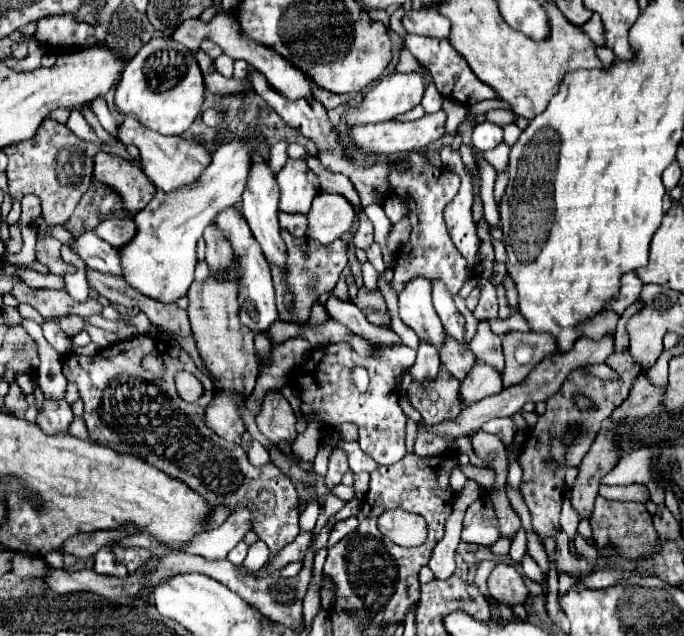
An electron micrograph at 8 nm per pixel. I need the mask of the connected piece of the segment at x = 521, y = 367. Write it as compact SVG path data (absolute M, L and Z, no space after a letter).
M535 332L503 334L503 354L505 354L503 386L523 382L523 378L527 378L527 374L553 350L555 340L551 340L549 334L535 334Z

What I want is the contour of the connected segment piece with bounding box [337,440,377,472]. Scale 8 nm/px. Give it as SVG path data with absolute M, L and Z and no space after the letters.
M339 440L337 446L339 446L341 450L347 452L349 466L351 466L353 472L363 472L363 470L365 470L365 472L373 472L373 470L377 468L377 462L375 462L371 456L363 454L363 450L359 448L357 442L345 442L345 440Z

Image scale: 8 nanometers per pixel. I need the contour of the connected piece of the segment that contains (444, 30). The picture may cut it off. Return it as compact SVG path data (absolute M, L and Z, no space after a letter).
M435 6L429 10L407 12L403 16L403 26L409 34L421 34L431 38L449 38L451 34L451 22L447 22L447 18L441 16Z

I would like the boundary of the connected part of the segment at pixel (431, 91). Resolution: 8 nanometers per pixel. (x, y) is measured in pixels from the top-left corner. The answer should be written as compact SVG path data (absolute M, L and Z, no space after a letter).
M431 80L421 101L421 106L423 107L425 113L432 114L441 110L443 100L443 96L441 96L441 94L438 92L434 81Z

